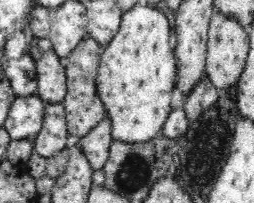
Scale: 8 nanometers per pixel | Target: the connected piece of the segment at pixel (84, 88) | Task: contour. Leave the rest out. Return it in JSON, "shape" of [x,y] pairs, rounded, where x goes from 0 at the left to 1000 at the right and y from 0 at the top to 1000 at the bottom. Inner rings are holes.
{"shape":[[[339,182],[264,281],[244,286],[244,315],[260,350],[264,433],[244,517],[260,547],[260,611],[272,665],[303,665],[303,675],[323,680],[406,581],[421,576],[409,512],[378,453],[378,379],[406,251],[409,222],[366,187]]]}

